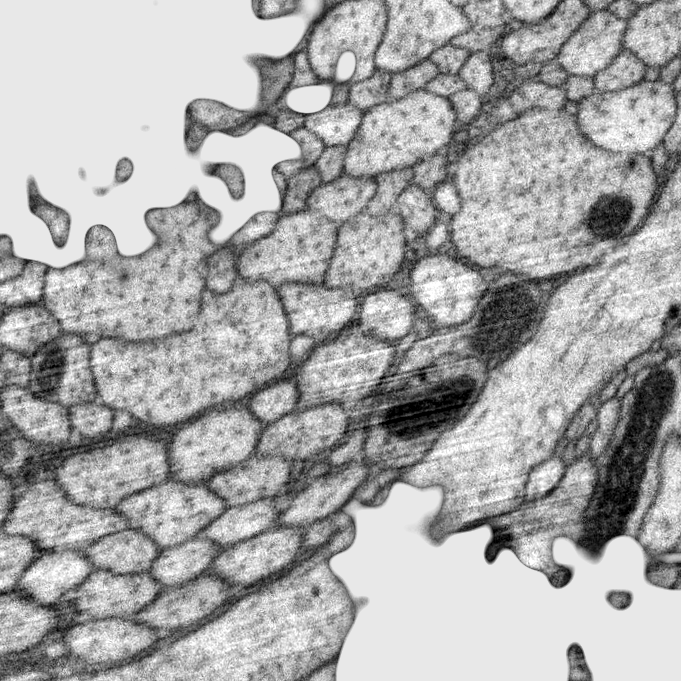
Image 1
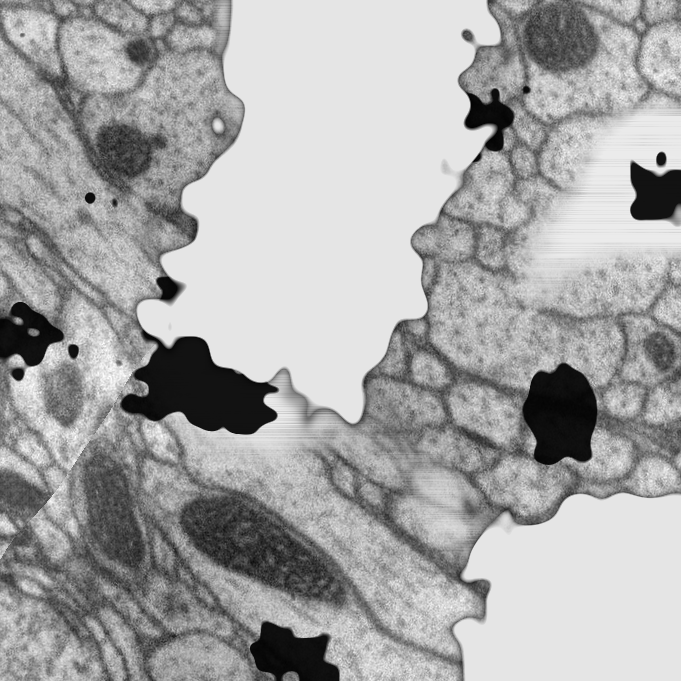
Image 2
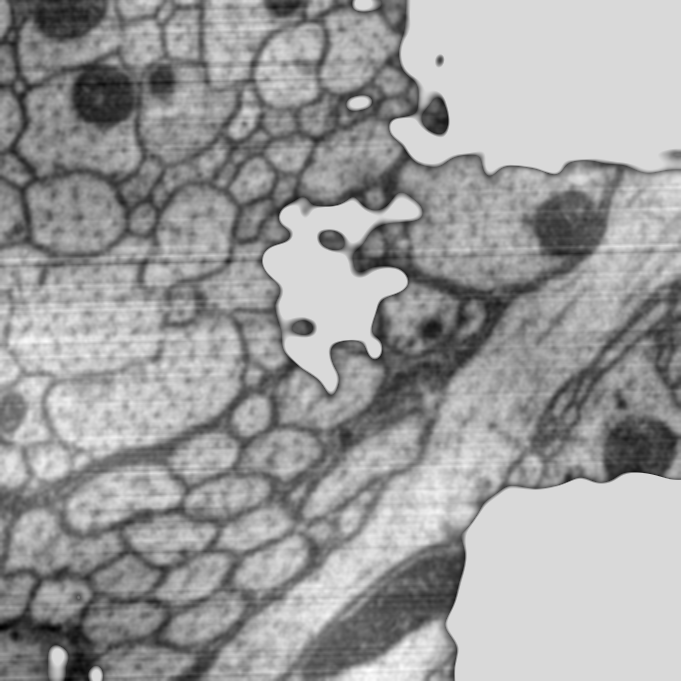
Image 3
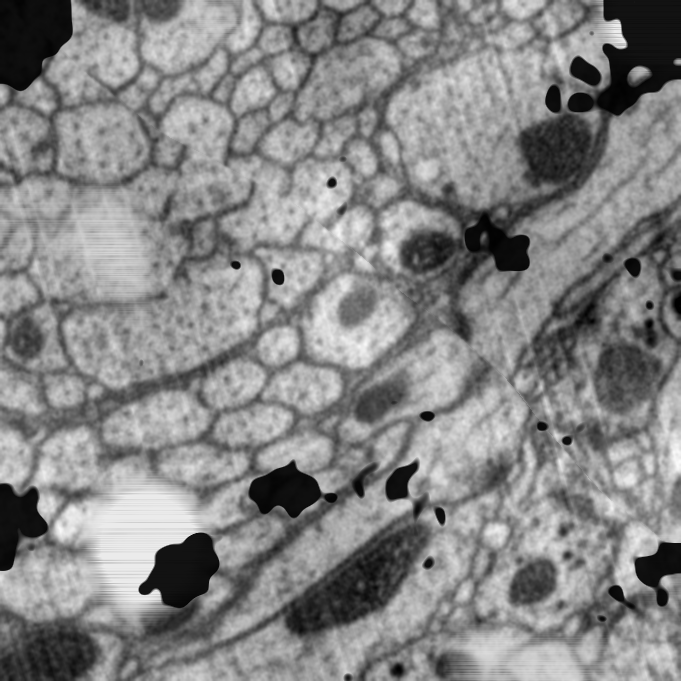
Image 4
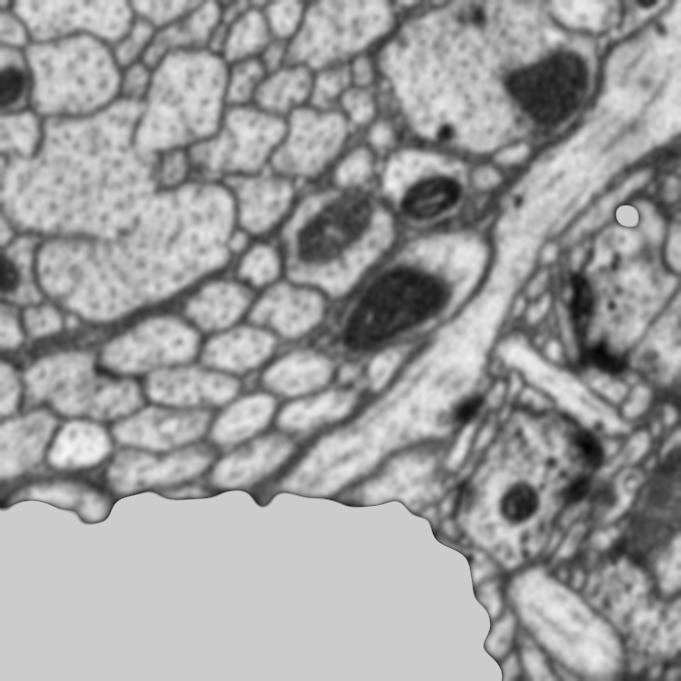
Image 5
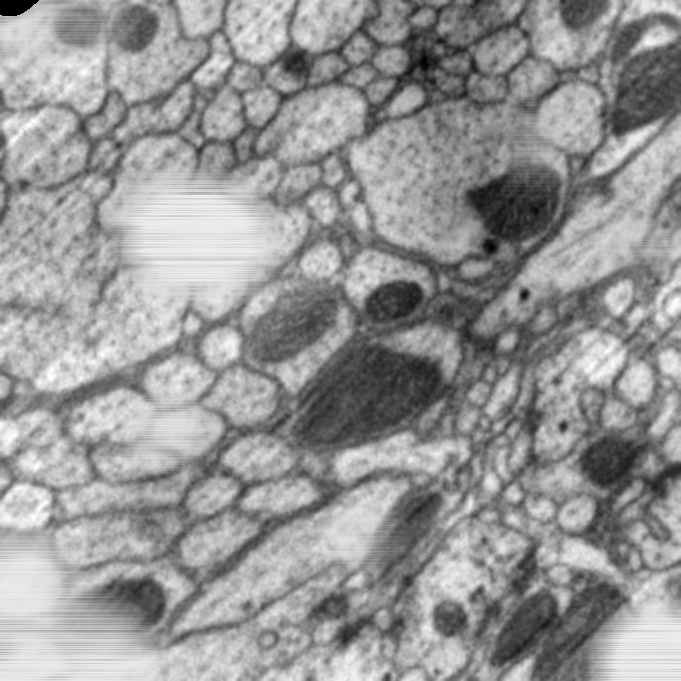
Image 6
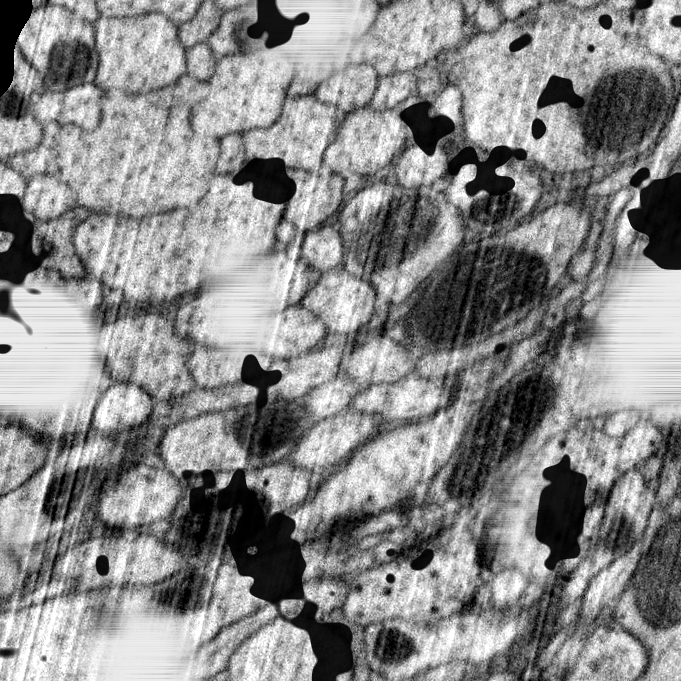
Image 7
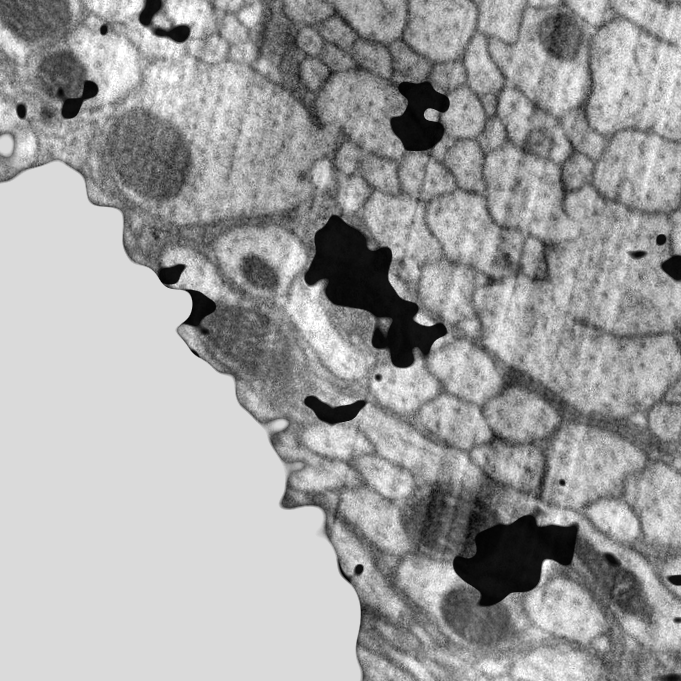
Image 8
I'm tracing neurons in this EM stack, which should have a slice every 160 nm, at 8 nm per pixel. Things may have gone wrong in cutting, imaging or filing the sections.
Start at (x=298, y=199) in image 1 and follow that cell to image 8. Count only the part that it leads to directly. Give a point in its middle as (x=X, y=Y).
(x=465, y=159)

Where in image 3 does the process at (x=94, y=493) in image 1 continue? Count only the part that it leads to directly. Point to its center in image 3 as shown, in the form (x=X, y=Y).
(x=107, y=500)

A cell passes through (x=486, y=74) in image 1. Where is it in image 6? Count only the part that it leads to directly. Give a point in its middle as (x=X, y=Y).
(x=394, y=61)

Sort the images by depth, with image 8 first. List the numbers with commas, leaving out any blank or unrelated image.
8, 7, 6, 5, 4, 3, 2, 1

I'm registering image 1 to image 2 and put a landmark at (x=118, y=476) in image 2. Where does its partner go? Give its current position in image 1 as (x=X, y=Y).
(x=596, y=500)

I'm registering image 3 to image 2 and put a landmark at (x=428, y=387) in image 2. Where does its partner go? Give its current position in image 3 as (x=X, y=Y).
(x=242, y=443)

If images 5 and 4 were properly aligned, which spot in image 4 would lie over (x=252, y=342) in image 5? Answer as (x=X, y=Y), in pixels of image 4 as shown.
(x=277, y=412)

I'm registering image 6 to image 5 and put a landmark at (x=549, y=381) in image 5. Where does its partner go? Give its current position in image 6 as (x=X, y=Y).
(x=490, y=498)

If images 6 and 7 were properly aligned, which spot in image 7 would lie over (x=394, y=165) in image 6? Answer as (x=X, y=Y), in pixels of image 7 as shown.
(x=491, y=75)

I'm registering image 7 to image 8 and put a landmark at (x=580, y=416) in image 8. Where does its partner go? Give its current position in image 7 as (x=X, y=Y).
(x=166, y=301)

